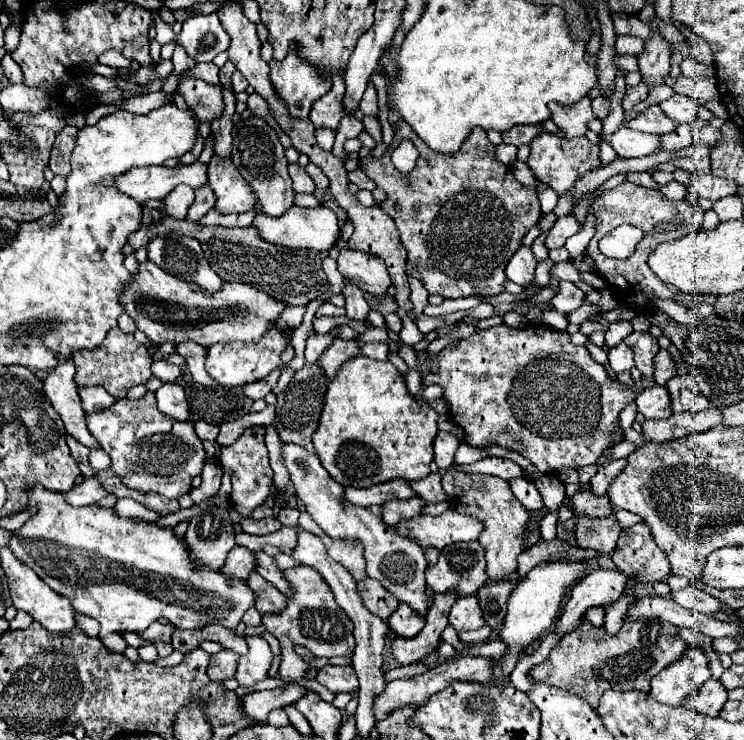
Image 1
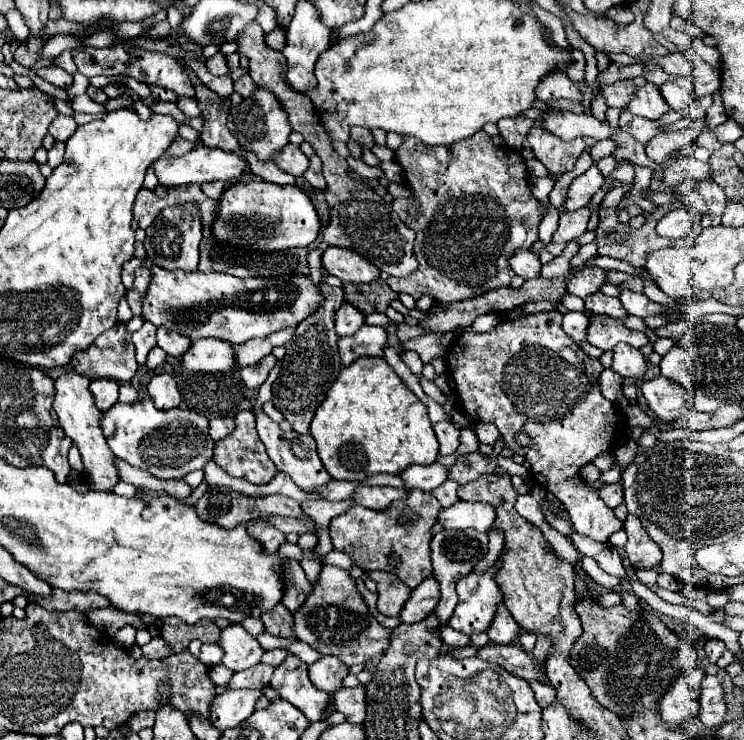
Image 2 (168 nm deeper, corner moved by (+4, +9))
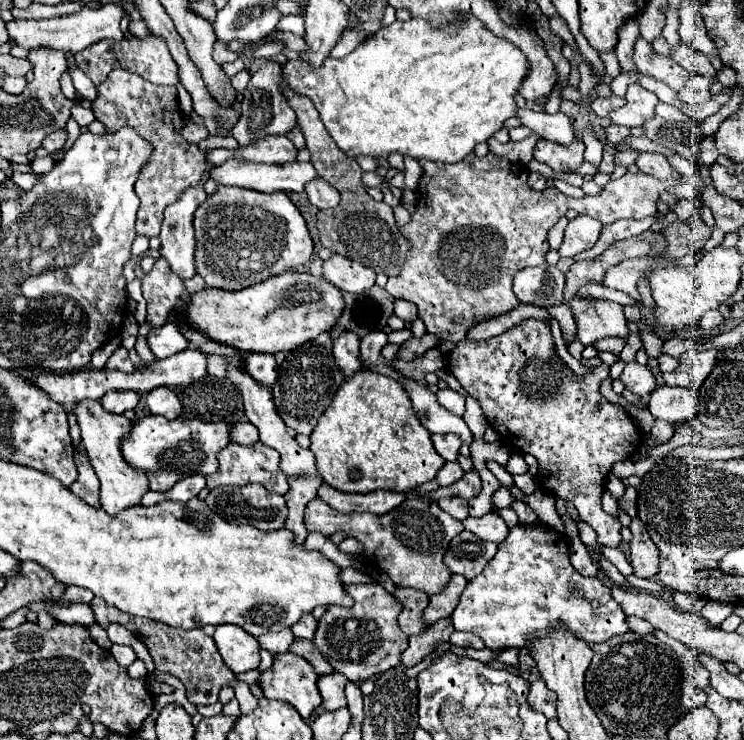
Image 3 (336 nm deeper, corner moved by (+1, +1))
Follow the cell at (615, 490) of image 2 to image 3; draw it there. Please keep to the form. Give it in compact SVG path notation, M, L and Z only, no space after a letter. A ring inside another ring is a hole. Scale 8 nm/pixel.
M628 486L624 498L620 500L620 508L622 508L626 514L630 514L632 518L636 516L636 498L638 498L636 488L634 488L634 486Z

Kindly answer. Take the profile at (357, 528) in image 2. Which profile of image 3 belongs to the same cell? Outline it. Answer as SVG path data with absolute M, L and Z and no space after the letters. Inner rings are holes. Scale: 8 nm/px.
M314 498L308 504L308 514L304 520L308 532L322 532L332 536L334 532L342 530L348 536L360 540L364 544L364 556L372 556L380 570L388 572L398 588L414 588L426 592L428 596L434 596L446 588L452 572L444 564L444 554L450 540L464 530L462 522L446 514L436 502L426 500L404 500L396 510L378 516L372 512L342 514L320 498Z

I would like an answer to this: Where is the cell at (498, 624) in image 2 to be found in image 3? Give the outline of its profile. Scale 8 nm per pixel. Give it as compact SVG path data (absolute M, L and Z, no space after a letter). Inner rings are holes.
M520 648L520 662L518 662L518 672L520 672L520 674L526 674L526 672L530 672L534 666L536 666L536 664L534 664L534 658L530 656L528 648Z

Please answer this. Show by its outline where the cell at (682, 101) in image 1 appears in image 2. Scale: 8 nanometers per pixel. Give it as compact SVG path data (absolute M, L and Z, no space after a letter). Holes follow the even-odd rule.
M677 78L661 86L661 94L673 110L685 110L693 102L693 82L691 78Z

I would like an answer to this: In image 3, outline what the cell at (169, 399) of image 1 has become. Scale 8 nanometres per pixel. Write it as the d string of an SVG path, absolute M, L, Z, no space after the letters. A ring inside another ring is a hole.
M156 388L154 392L150 392L146 396L146 404L148 404L152 414L164 416L166 420L174 420L182 412L180 400L178 400L178 396L170 388Z

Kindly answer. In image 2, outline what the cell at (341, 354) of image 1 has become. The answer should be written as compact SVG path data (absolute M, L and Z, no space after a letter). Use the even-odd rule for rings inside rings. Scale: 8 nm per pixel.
M363 324L355 336L339 338L341 364L349 366L361 356L383 356L383 346L387 342L387 332L381 326Z

